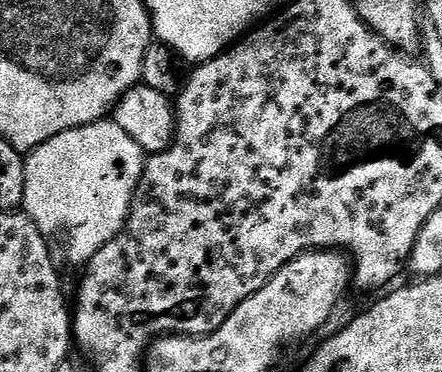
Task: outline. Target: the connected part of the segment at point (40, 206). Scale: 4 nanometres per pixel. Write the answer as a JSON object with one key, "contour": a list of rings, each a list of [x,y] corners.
{"contour":[[[113,120],[94,122],[76,130],[66,130],[53,136],[45,144],[30,151],[25,161],[25,196],[22,209],[28,218],[39,226],[44,238],[51,240],[56,234],[67,243],[63,250],[75,262],[86,264],[91,261],[109,240],[113,240],[123,231],[127,217],[131,214],[131,203],[135,201],[135,189],[143,175],[145,155],[143,149],[122,130]]]}

